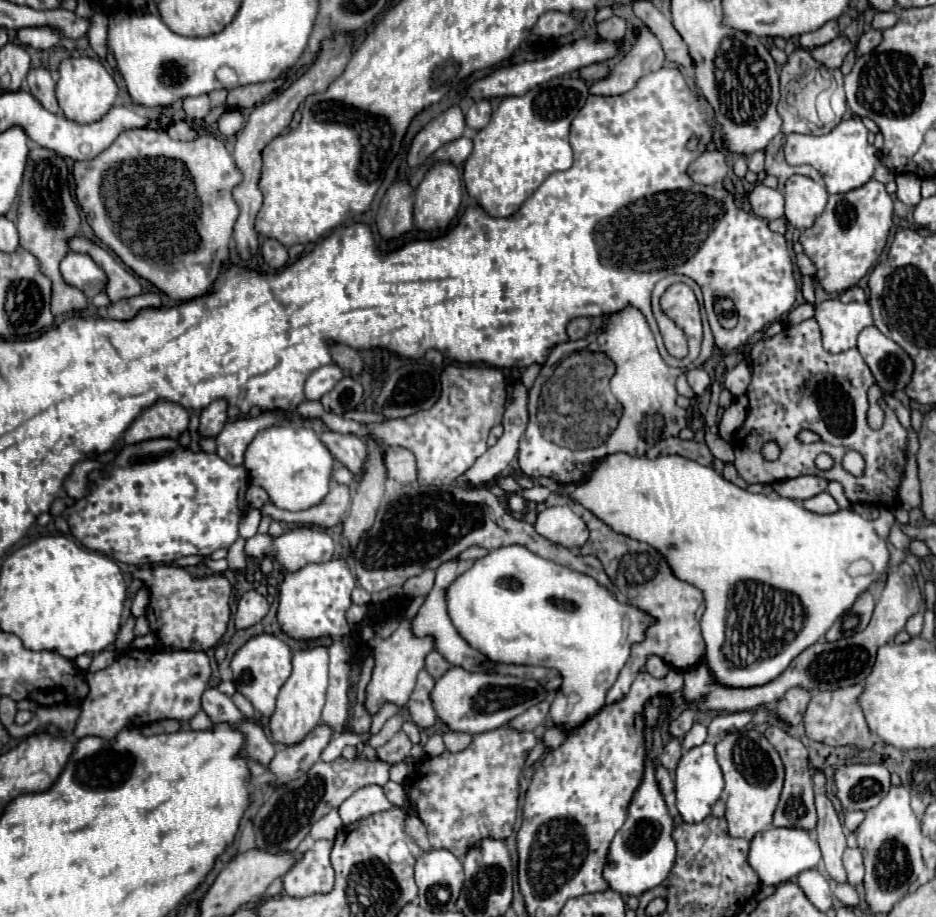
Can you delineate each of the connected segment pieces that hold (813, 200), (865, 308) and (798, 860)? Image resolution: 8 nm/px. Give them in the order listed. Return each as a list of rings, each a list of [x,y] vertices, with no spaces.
[[[792,176],[786,182],[786,220],[794,228],[810,228],[824,212],[828,192],[824,184],[806,176]]]
[[[838,298],[818,304],[814,318],[822,330],[824,350],[832,354],[854,348],[860,330],[872,324],[872,312],[866,302],[844,304]]]
[[[766,828],[764,832],[758,832],[750,842],[750,856],[748,862],[760,876],[762,884],[778,886],[782,882],[788,882],[790,878],[798,876],[804,870],[816,868],[820,860],[820,848],[812,832],[806,832],[804,828]]]

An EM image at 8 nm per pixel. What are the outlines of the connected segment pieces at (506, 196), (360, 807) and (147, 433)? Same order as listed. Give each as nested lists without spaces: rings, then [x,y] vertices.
[[[554,78],[544,86],[532,88],[524,96],[508,96],[494,110],[492,120],[486,128],[478,130],[472,138],[474,150],[464,164],[464,182],[470,196],[490,214],[490,216],[510,216],[514,214],[524,200],[550,176],[558,170],[568,170],[572,166],[572,146],[568,142],[570,122],[578,114],[580,106],[586,104],[590,96],[588,84],[582,78]]]
[[[364,786],[358,792],[354,792],[348,800],[344,800],[338,812],[344,824],[352,824],[366,816],[384,812],[384,810],[392,810],[392,808],[394,804],[390,804],[390,800],[384,796],[380,786]]]
[[[156,402],[154,406],[146,408],[132,426],[124,432],[126,444],[138,444],[142,440],[154,438],[174,438],[178,440],[182,432],[188,428],[188,412],[180,404],[172,402]]]

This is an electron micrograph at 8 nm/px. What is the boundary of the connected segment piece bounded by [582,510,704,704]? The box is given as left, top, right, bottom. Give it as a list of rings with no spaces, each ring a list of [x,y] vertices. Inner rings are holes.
[[[584,510],[584,522],[590,530],[590,538],[582,546],[582,554],[594,554],[604,564],[608,578],[612,580],[612,584],[616,584],[622,596],[630,604],[650,612],[656,618],[656,624],[652,624],[646,632],[646,640],[632,648],[632,654],[626,666],[622,668],[614,686],[608,690],[606,702],[612,704],[630,690],[630,684],[640,674],[640,670],[646,666],[646,660],[650,656],[660,656],[662,660],[666,660],[668,666],[680,672],[688,672],[700,664],[704,656],[704,640],[700,636],[700,622],[696,620],[694,614],[698,606],[704,602],[704,596],[696,586],[684,580],[678,580],[672,568],[668,566],[666,558],[656,548],[644,542],[638,542],[638,540],[632,540],[624,534],[616,534],[614,530],[610,530],[608,524],[604,524],[590,510]]]

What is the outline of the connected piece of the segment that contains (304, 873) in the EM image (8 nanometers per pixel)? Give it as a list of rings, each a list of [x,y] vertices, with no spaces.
[[[318,840],[300,862],[296,862],[284,876],[284,892],[292,898],[330,892],[334,886],[334,870],[330,852],[334,842]]]

